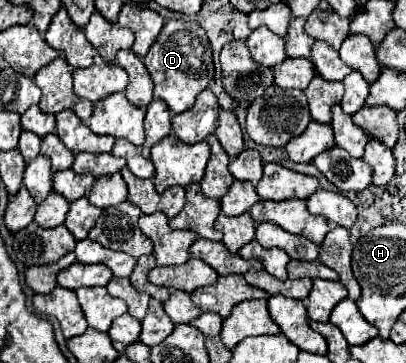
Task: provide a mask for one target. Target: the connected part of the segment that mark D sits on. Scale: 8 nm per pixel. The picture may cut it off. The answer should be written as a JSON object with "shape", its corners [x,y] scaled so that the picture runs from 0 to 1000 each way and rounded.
{"shape":[[[416,55],[352,171],[382,231],[382,270],[401,275],[426,314],[466,303],[480,287],[485,259],[500,253],[530,209],[515,110],[505,99],[505,83],[475,55]]]}

